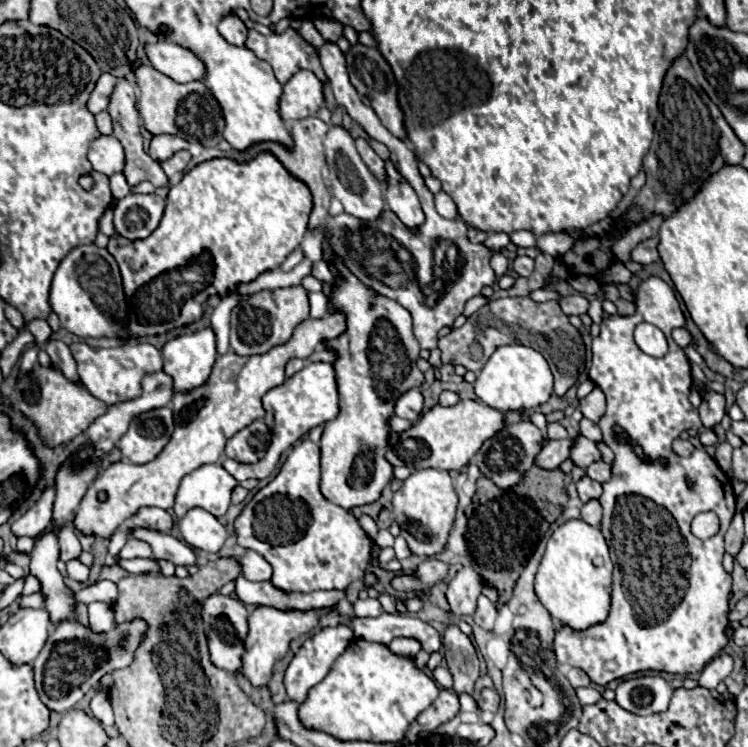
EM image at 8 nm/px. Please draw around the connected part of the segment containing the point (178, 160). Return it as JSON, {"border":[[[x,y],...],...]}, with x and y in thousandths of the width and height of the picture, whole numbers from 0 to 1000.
{"border":[[[238,202],[235,207],[230,207],[230,213],[225,213],[225,216],[217,218],[217,226],[219,226],[219,232],[225,237],[230,237],[230,234],[246,229],[249,221],[251,221],[251,216],[254,216],[254,205],[251,202]]]}

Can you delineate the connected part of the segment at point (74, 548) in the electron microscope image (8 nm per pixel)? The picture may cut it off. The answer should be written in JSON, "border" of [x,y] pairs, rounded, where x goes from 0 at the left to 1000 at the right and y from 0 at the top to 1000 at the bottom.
{"border":[[[94,703],[83,705],[80,714],[78,715],[78,727],[80,734],[80,748],[86,754],[96,751],[96,748],[104,748],[107,740],[110,740],[110,732],[107,732],[107,724],[99,714],[99,708]]]}

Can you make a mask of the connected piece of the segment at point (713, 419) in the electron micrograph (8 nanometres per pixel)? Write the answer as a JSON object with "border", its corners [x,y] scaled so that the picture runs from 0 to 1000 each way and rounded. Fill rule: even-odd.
{"border":[[[944,521],[939,526],[939,539],[933,545],[933,553],[936,553],[936,561],[941,566],[941,572],[955,572],[965,564],[968,553],[971,553],[971,539],[968,539],[968,529],[963,526],[955,526],[952,521]]]}

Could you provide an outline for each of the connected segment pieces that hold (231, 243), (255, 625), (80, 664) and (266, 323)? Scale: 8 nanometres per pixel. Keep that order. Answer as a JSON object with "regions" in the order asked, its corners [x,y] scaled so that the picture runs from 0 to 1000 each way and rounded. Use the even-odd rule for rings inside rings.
{"regions":[[[[348,205],[334,218],[321,221],[310,213],[281,213],[254,226],[238,248],[227,250],[217,296],[195,320],[168,323],[166,317],[152,312],[142,333],[152,341],[160,357],[166,390],[184,390],[190,382],[209,373],[211,368],[246,357],[249,352],[278,336],[286,349],[286,371],[270,390],[249,398],[251,402],[246,403],[246,411],[238,414],[238,438],[246,438],[270,424],[278,398],[283,395],[299,398],[299,390],[313,392],[318,387],[318,379],[334,379],[348,365],[369,360],[404,325],[414,282],[417,261],[412,250],[406,250],[406,245],[401,245],[398,240],[390,240],[390,234],[380,229],[377,218],[364,205]],[[168,344],[176,347],[176,355],[168,352]]],[[[345,810],[334,829],[334,845],[332,845],[332,855],[329,855],[329,874],[326,874],[326,906],[337,914],[337,917],[358,917],[364,898],[366,898],[366,888],[372,882],[377,882],[385,869],[388,869],[388,858],[417,845],[420,839],[425,839],[425,831],[430,823],[441,821],[441,815],[412,815],[412,818],[401,818],[401,815],[366,815],[358,810]]],[[[86,831],[67,839],[64,858],[48,885],[43,888],[45,896],[45,914],[56,941],[67,952],[86,954],[96,949],[118,922],[126,922],[139,901],[150,901],[152,896],[171,893],[176,888],[176,877],[193,853],[193,831],[176,831],[166,837],[166,847],[171,850],[166,861],[131,861],[131,850],[120,845],[118,837],[107,837],[104,831]]],[[[388,384],[388,387],[366,387],[366,390],[348,390],[334,395],[334,400],[324,403],[310,416],[307,427],[307,467],[316,475],[345,475],[356,473],[369,462],[380,462],[388,456],[398,432],[409,430],[414,419],[412,395],[406,384]]]]}

